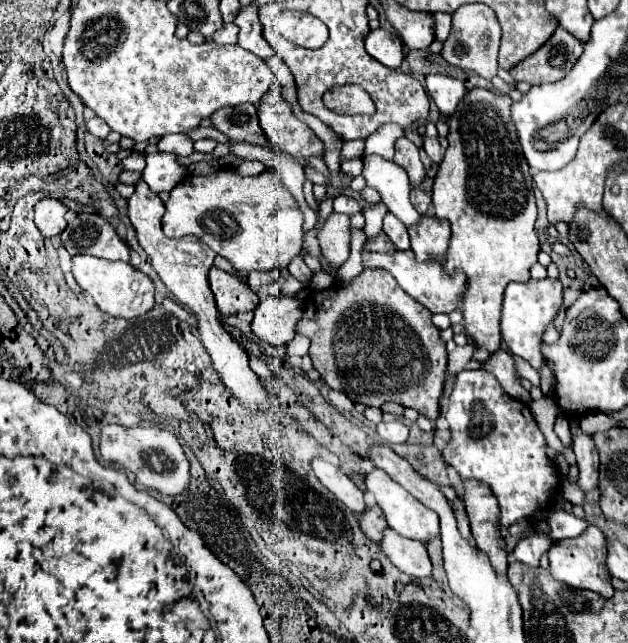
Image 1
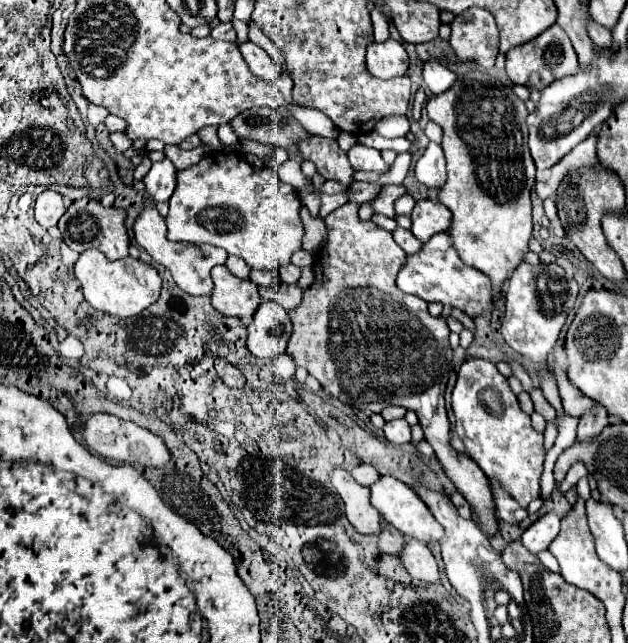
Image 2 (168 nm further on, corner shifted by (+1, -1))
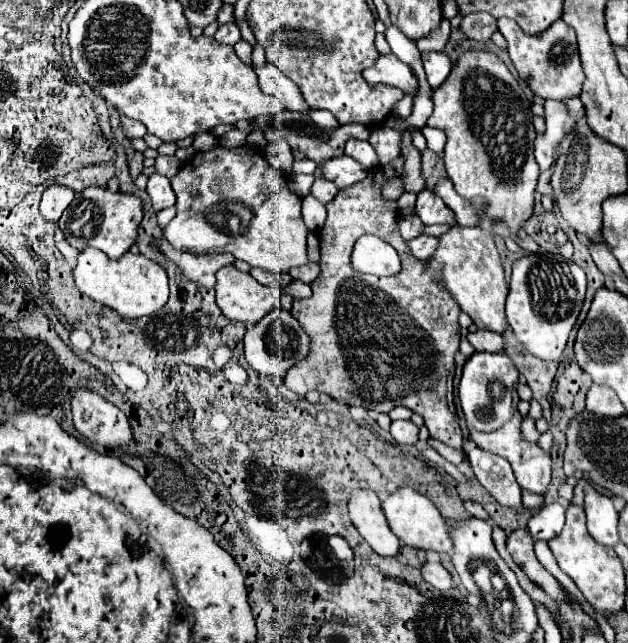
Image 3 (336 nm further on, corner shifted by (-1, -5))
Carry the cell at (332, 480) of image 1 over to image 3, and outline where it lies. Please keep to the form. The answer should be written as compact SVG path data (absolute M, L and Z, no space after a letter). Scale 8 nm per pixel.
M361 487L353 489L349 495L349 517L375 553L385 557L395 557L399 553L401 545L381 513L381 503L375 491Z

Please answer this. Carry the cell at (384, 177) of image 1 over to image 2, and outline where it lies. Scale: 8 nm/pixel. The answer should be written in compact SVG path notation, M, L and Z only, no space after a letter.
M361 143L353 145L347 151L347 157L349 157L351 167L355 171L377 171L377 173L387 173L389 171L389 165L383 161L381 153L377 149L365 147Z

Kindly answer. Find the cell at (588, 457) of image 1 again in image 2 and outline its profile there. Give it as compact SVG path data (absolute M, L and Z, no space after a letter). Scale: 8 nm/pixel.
M593 405L593 409L589 409L587 413L583 413L579 417L579 427L577 427L577 439L591 439L595 435L601 433L601 429L605 425L611 423L611 417L607 413L607 409L603 409L603 405Z

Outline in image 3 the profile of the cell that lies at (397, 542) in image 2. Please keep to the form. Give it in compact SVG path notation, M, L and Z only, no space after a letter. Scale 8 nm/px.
M403 545L401 551L399 551L399 555L397 555L397 559L405 561L405 563L411 565L411 567L419 567L421 563L425 563L425 551L423 551L423 549L415 549L415 547Z

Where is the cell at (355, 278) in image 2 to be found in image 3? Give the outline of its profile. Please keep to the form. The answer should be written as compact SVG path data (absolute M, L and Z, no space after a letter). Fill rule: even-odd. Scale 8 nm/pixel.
M369 169L367 171L367 177L365 181L359 181L357 185L351 185L349 189L343 189L335 195L333 201L327 203L327 221L323 225L323 229L319 231L319 243L321 243L321 261L319 261L319 267L321 267L321 273L317 275L317 279L311 283L311 289L313 289L313 295L309 299L297 299L293 301L293 309L291 309L291 315L301 323L303 331L309 335L309 341L311 341L311 347L309 347L309 353L305 359L301 359L299 363L295 363L287 375L285 375L285 385L297 393L297 395L305 395L307 391L315 389L319 393L327 393L331 395L333 399L341 399L345 405L359 405L359 407L365 407L365 409L371 409L371 411L377 411L377 413L389 413L393 407L397 405L403 405L403 407L409 407L413 413L421 415L425 419L425 427L429 429L429 435L457 451L463 451L461 443L463 443L463 437L461 437L461 429L459 429L459 419L457 419L457 413L455 413L455 407L453 407L453 377L455 377L455 353L459 349L459 323L457 323L457 317L461 313L461 309L455 305L455 301L449 297L449 293L445 293L445 289L441 289L441 285L437 285L437 281L429 281L429 277L421 277L421 269L425 269L425 263L415 259L405 241L401 239L399 235L399 229L397 229L397 203L395 201L383 201L381 199L381 187L383 183L387 181L387 177L383 175L383 169ZM361 235L375 235L387 243L391 243L397 253L399 253L399 259L403 263L403 269L399 275L395 277L369 277L369 275L359 275L351 269L351 251L353 251L353 245L355 241L361 237Z

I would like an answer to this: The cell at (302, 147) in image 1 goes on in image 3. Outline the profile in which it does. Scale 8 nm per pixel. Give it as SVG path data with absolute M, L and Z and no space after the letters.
M345 155L323 161L321 171L323 171L323 177L333 181L339 189L351 187L367 177L367 171L363 169L363 165L353 161L351 157L345 157Z

